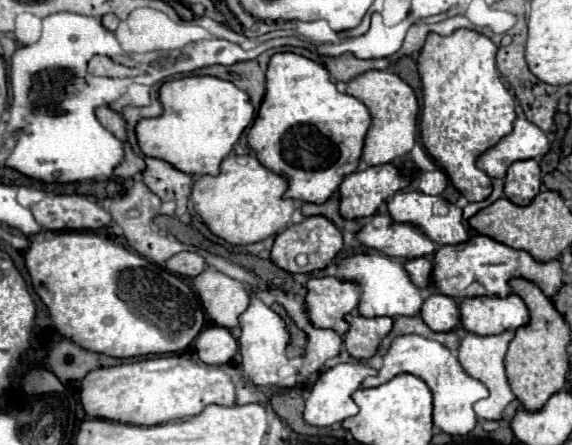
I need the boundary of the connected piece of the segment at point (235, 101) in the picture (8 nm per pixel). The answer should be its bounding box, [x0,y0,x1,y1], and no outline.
[135,76,255,174]

